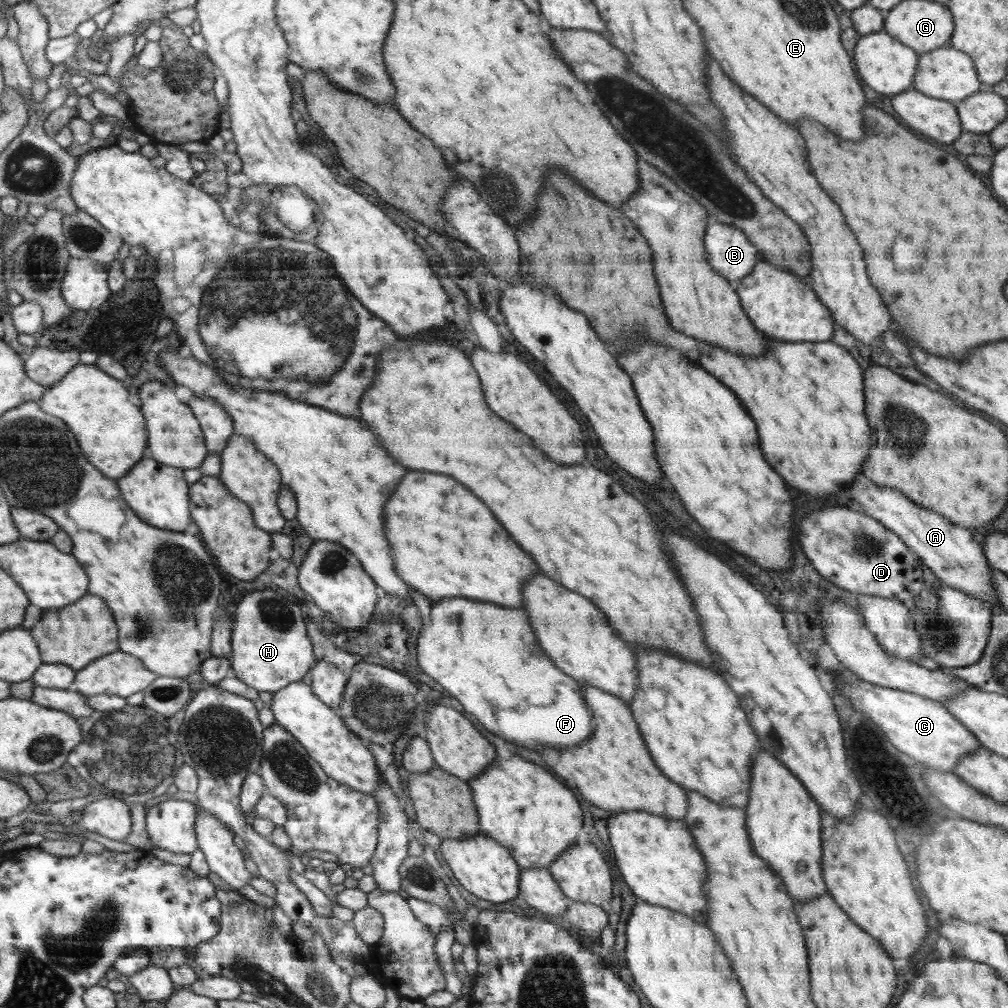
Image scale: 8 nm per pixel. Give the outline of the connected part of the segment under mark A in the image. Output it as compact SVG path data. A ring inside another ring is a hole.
M862 471L857 474L850 490L845 488L844 491L864 514L870 515L883 523L888 530L895 532L915 556L934 572L941 583L982 602L992 603L998 597L993 589L993 568L985 558L983 546L974 540L970 529L954 524L945 516L916 504L897 488L878 486L866 478Z

